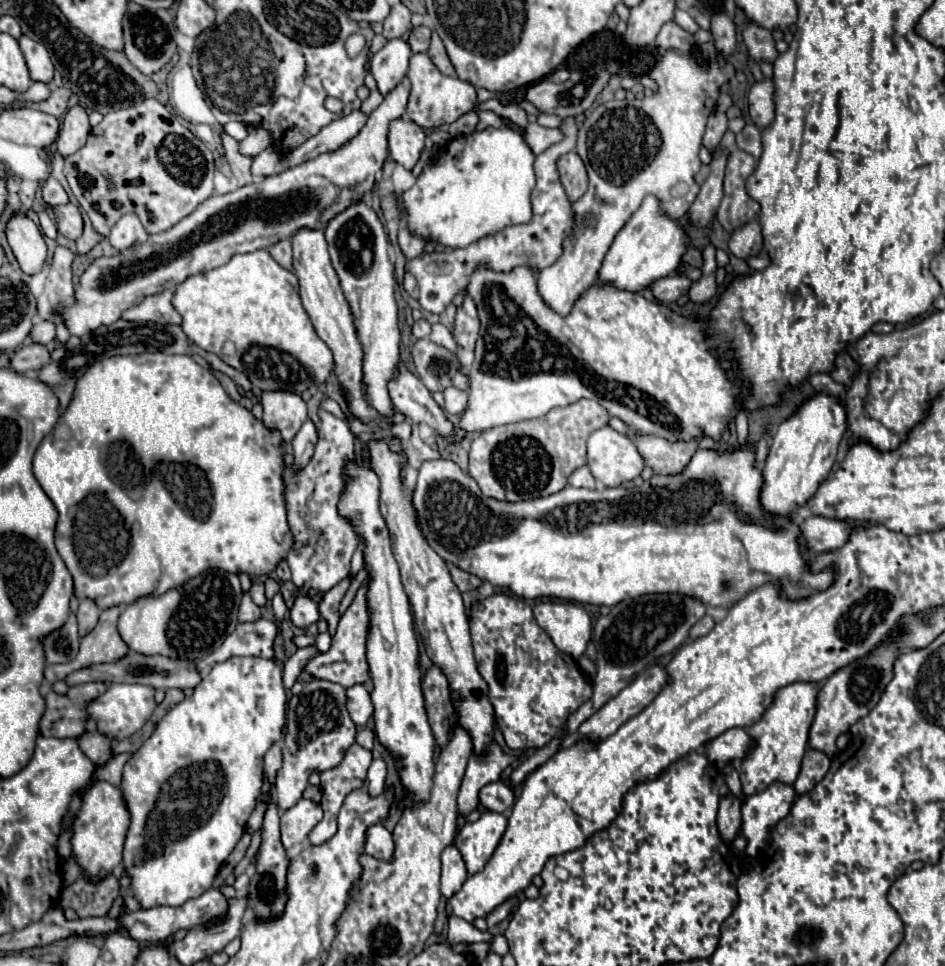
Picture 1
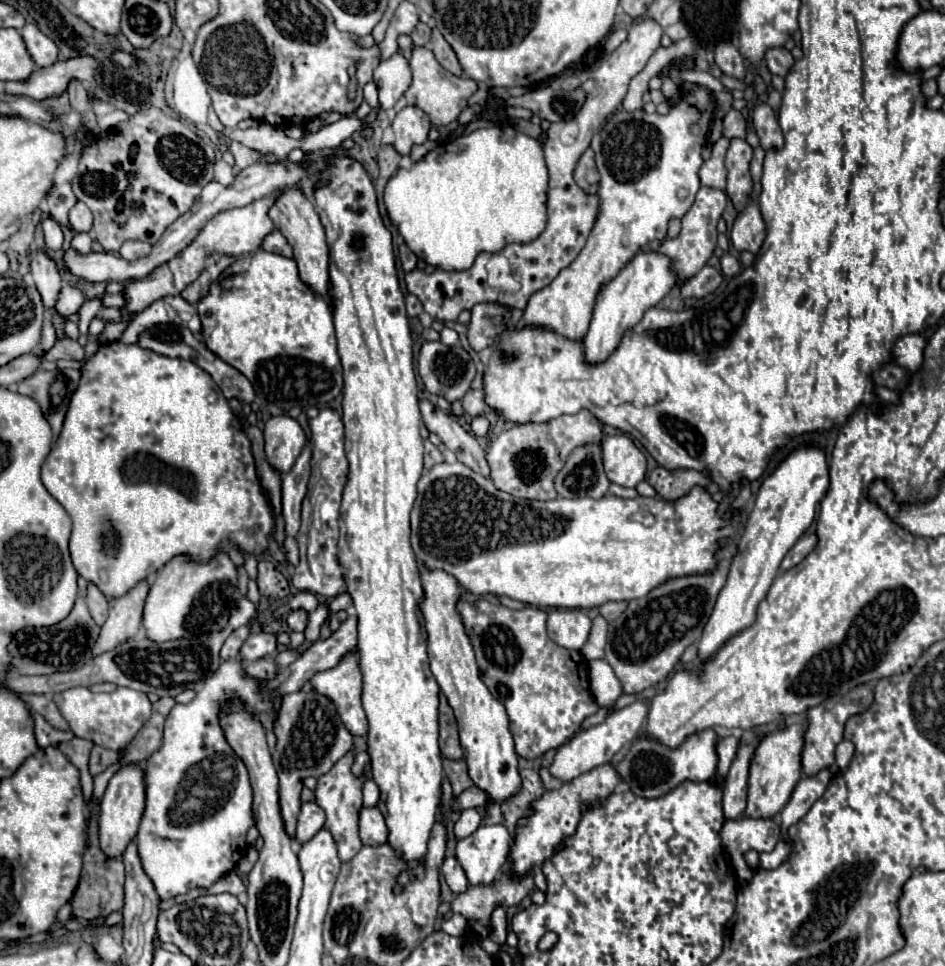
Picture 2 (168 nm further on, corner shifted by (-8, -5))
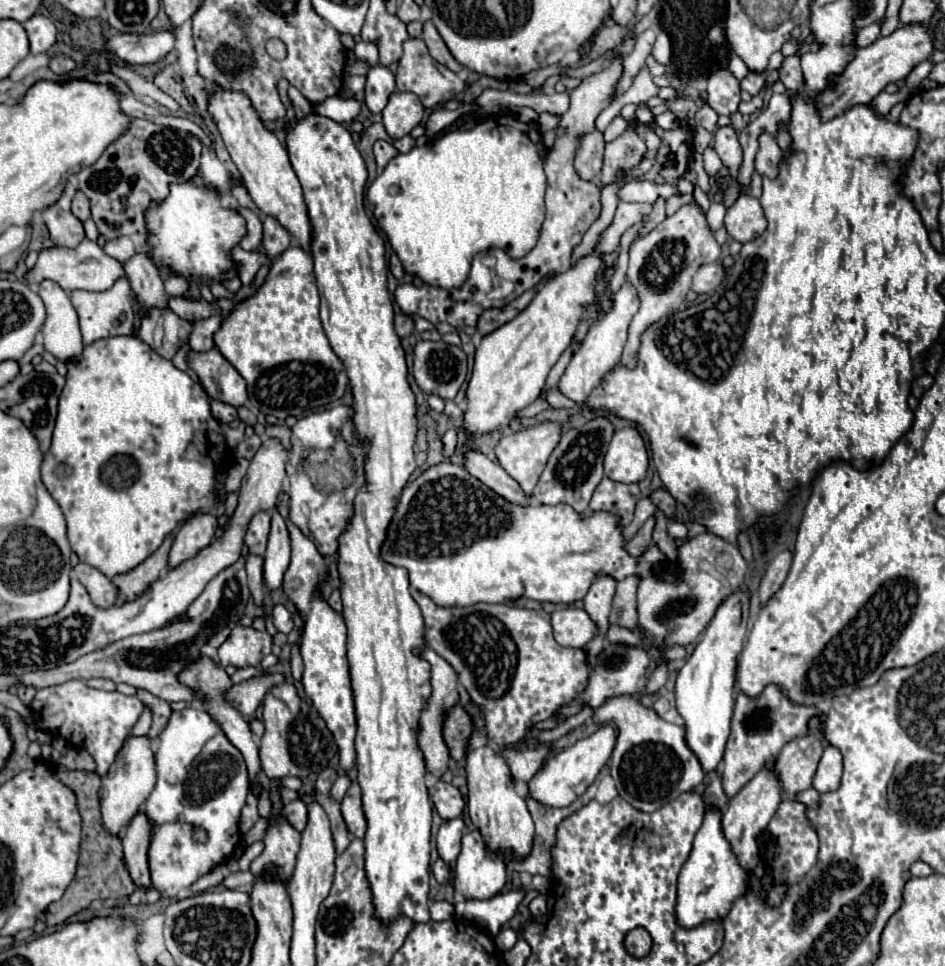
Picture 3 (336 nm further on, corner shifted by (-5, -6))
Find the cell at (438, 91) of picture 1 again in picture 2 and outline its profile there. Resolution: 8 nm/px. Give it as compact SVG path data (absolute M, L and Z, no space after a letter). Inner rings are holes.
M414 47L408 63L410 63L410 69L412 69L412 85L404 93L408 105L416 105L422 111L426 111L432 125L448 125L454 119L458 119L460 111L466 107L468 97L476 91L476 81L448 73L436 61L434 53L428 47Z

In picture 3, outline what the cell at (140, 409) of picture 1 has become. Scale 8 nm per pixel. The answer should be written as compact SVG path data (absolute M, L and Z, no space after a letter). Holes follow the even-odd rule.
M113 336L113 338L101 338L101 342L93 342L93 346L83 348L83 352L71 360L67 360L67 384L59 398L59 414L53 430L49 452L43 458L41 464L41 480L53 500L61 506L65 520L67 520L67 538L71 544L71 550L79 556L79 562L93 566L101 570L107 578L113 578L117 574L127 574L129 570L137 568L149 554L153 554L163 540L179 528L183 522L197 514L211 514L215 512L219 504L219 490L215 484L215 476L219 470L225 470L229 466L231 448L225 442L225 434L221 432L219 420L211 414L211 404L207 392L201 388L199 382L195 382L187 372L173 366L171 360L161 358L151 346L141 342L135 336Z

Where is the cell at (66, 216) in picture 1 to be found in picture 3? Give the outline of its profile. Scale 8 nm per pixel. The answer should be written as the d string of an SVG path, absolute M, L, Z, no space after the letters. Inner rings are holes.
M81 192L75 194L73 204L71 204L71 212L73 212L73 216L77 216L81 222L85 222L85 220L91 218L91 212L89 212L89 200L85 198L85 194L81 194Z

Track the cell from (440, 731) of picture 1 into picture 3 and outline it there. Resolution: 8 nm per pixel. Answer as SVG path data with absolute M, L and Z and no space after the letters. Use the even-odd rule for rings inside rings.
M455 704L453 708L447 710L445 720L443 720L443 740L453 760L459 762L465 756L465 742L471 730L473 730L473 724L461 704Z

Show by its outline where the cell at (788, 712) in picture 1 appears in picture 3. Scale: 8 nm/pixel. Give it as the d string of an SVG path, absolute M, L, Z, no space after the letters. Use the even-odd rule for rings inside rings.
M773 764L763 766L751 780L749 784L735 796L729 800L727 810L723 812L723 832L725 838L729 840L729 844L733 846L733 852L739 858L739 864L747 870L753 872L755 866L759 864L759 846L755 842L757 834L763 832L769 824L769 820L775 816L779 804L783 800L783 788L779 782L779 776L773 770Z

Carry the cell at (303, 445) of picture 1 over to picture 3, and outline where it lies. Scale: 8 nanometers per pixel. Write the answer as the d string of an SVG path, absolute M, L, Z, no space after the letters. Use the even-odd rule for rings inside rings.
M277 506L273 508L271 518L273 520L271 520L271 534L269 534L269 544L265 552L263 578L265 578L265 586L269 590L275 590L283 584L283 576L291 562L291 538L289 538L287 522L279 514Z

